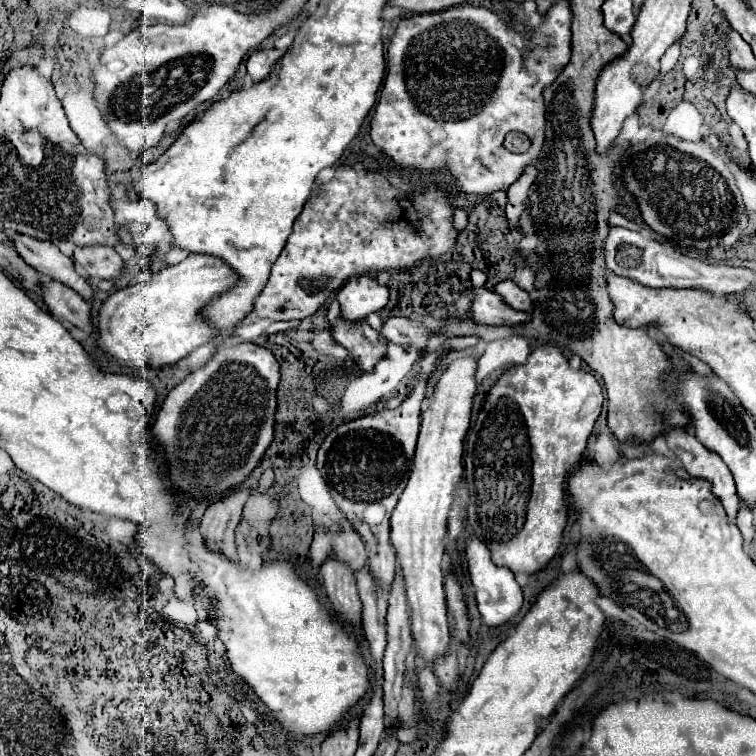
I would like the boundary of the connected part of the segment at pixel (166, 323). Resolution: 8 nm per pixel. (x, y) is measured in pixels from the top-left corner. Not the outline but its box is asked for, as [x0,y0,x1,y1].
[99,254,239,368]

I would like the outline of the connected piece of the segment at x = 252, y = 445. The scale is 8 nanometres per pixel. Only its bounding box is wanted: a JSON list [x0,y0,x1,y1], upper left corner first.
[153,342,279,502]

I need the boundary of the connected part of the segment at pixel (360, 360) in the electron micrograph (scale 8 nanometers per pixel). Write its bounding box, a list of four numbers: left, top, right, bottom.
[333,318,387,372]

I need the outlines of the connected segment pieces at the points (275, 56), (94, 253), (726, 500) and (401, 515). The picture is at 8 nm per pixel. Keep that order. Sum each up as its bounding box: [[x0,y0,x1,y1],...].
[[247,48,283,82],[75,246,123,280],[665,428,739,518],[391,354,477,666]]

